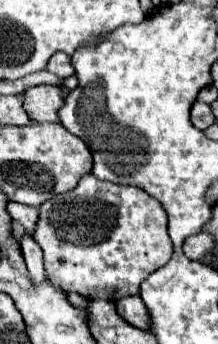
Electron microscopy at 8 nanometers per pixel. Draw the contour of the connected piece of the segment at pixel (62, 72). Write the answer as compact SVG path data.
M54 54L48 62L48 70L60 78L68 78L74 74L74 68L70 64L70 58L66 54Z

